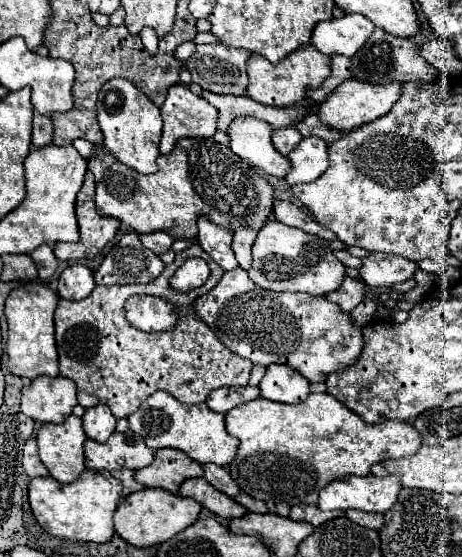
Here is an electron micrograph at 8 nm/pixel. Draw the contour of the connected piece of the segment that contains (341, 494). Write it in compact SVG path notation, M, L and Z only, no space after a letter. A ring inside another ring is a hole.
M399 475L387 477L343 477L331 481L319 493L319 507L323 511L331 509L359 509L367 513L385 513L397 499L401 491Z

